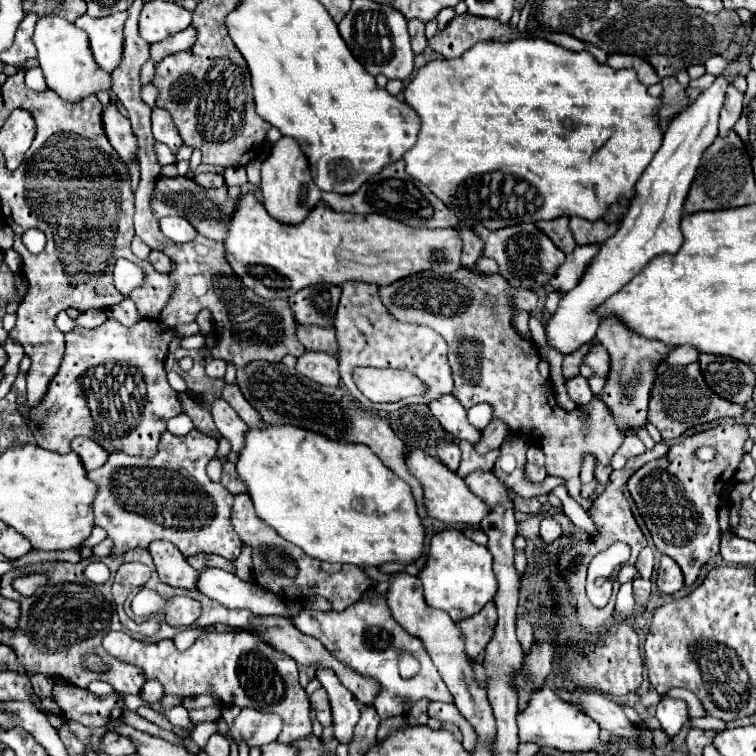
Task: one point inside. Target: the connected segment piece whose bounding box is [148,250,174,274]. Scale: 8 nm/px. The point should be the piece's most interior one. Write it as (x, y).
(161, 261)

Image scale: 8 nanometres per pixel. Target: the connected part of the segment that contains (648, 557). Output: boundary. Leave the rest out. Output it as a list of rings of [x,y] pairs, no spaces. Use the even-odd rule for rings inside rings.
[[[644,548],[636,560],[636,570],[642,574],[642,578],[650,578],[654,570],[654,554],[650,548]]]

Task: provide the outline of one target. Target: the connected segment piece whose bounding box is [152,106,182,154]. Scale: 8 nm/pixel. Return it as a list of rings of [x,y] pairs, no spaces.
[[[156,106],[152,110],[152,132],[154,132],[154,138],[158,142],[164,142],[174,154],[182,146],[182,138],[180,138],[180,134],[176,130],[178,128],[174,126],[172,116],[166,110],[162,110],[162,108]]]

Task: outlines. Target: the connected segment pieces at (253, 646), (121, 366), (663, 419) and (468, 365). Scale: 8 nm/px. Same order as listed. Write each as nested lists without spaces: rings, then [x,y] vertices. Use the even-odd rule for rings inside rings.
[[[110,632],[104,638],[104,648],[114,658],[140,664],[146,680],[158,680],[166,694],[188,698],[210,692],[222,706],[234,704],[238,708],[278,714],[284,722],[278,736],[282,744],[292,744],[294,740],[312,734],[310,704],[298,680],[298,664],[248,632],[206,632],[184,652],[178,652],[170,640],[142,644],[126,632]]]
[[[142,318],[132,328],[122,328],[116,320],[106,320],[100,328],[86,330],[82,326],[74,328],[66,334],[66,354],[60,366],[58,376],[48,386],[48,394],[36,408],[20,406],[22,418],[30,424],[36,422],[34,438],[38,446],[46,450],[54,450],[58,454],[70,452],[70,442],[76,436],[86,436],[96,440],[106,452],[126,452],[132,456],[154,456],[158,448],[158,440],[166,430],[166,422],[182,412],[178,394],[170,388],[164,372],[164,358],[168,354],[168,346],[172,336],[190,336],[198,332],[198,324],[184,324],[184,326],[166,326],[156,319]],[[138,372],[146,386],[130,386],[130,376]]]
[[[694,362],[688,366],[674,366],[656,378],[656,384],[650,396],[648,420],[660,430],[664,440],[674,440],[692,426],[714,422],[718,418],[740,418],[744,412],[746,408],[742,404],[734,404],[724,398],[718,398],[710,390],[700,372],[700,364]]]
[[[460,268],[456,276],[430,276],[428,272],[420,272],[420,276],[408,276],[404,280],[398,280],[396,284],[380,288],[380,300],[388,308],[388,312],[400,320],[410,324],[422,324],[432,330],[436,330],[448,344],[448,360],[454,376],[454,396],[464,408],[470,408],[480,402],[488,402],[494,408],[494,418],[500,418],[508,424],[512,432],[520,432],[532,438],[546,454],[546,470],[548,476],[558,476],[566,480],[570,496],[584,506],[584,500],[580,498],[580,464],[586,454],[594,454],[596,460],[604,466],[610,466],[612,454],[618,450],[618,446],[624,440],[624,434],[618,432],[616,424],[612,424],[612,414],[604,408],[604,402],[592,400],[584,408],[578,408],[574,412],[566,412],[556,404],[552,382],[542,378],[538,372],[540,354],[534,342],[522,338],[514,326],[512,326],[512,312],[514,310],[536,310],[538,296],[532,290],[520,288],[520,292],[514,292],[506,284],[502,276],[482,276],[474,274],[468,268]],[[582,416],[588,416],[584,422]]]

